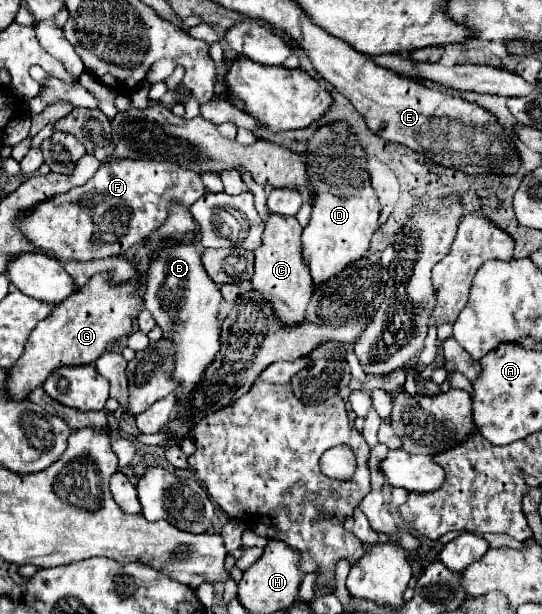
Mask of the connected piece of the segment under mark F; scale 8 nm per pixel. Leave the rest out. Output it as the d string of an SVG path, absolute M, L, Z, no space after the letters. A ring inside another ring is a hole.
M122 158L102 164L84 186L74 186L20 212L16 226L30 244L60 262L124 256L134 244L144 242L146 236L164 224L172 206L190 208L204 192L200 176L178 164Z

